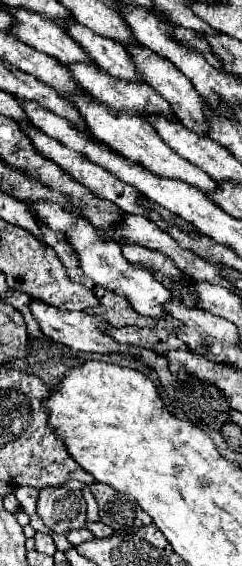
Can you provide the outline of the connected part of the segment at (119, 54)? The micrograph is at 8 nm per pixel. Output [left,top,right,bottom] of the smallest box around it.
[61,22,143,82]

